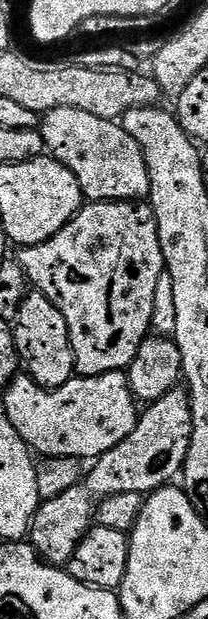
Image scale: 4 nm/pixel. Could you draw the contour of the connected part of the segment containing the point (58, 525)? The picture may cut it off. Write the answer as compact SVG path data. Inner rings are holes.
M178 385L166 397L147 404L139 412L136 427L114 449L110 449L91 464L82 480L82 489L66 489L58 497L45 499L40 510L32 518L30 542L41 559L54 567L63 568L74 557L84 535L94 523L94 503L110 495L144 495L169 486L172 479L184 470L184 462L190 449L192 436L192 410L190 397L183 386Z

